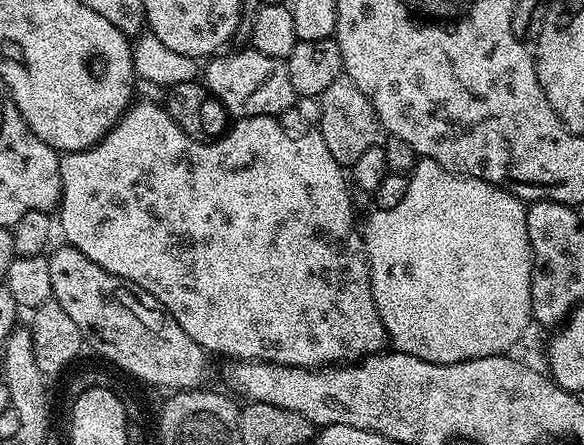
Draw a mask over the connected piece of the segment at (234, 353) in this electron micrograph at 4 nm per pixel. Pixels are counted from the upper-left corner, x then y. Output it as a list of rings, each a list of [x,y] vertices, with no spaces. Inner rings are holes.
[[[133,103],[128,111],[124,113],[124,117],[93,148],[63,153],[62,195],[58,205],[58,213],[60,212],[60,220],[58,216],[59,231],[61,228],[64,231],[63,239],[71,244],[72,247],[82,250],[82,254],[86,254],[86,258],[90,258],[90,262],[98,262],[98,266],[102,266],[102,270],[110,270],[110,274],[127,280],[130,284],[137,284],[142,290],[154,294],[154,298],[158,298],[158,302],[162,302],[162,306],[174,318],[174,322],[178,322],[178,326],[182,326],[182,330],[186,330],[186,334],[190,334],[190,338],[194,338],[194,342],[198,342],[198,346],[202,346],[204,351],[209,354],[217,352],[218,355],[228,356],[227,358],[232,360],[261,360],[271,364],[285,364],[291,368],[323,368],[325,366],[351,364],[355,361],[363,360],[365,356],[375,356],[383,353],[389,343],[388,331],[385,330],[384,324],[380,320],[380,315],[374,302],[372,273],[368,267],[368,254],[364,250],[364,238],[359,231],[355,232],[356,216],[352,213],[352,196],[348,193],[348,188],[350,189],[349,177],[346,175],[342,165],[334,162],[334,157],[330,155],[330,149],[326,147],[326,142],[322,142],[319,131],[312,130],[312,132],[302,133],[301,136],[291,136],[280,123],[281,121],[275,116],[255,116],[245,120],[236,120],[233,123],[233,128],[221,140],[208,144],[209,142],[196,140],[193,136],[186,135],[174,122],[174,118],[169,114],[167,107],[160,105],[159,108],[156,104]]]

